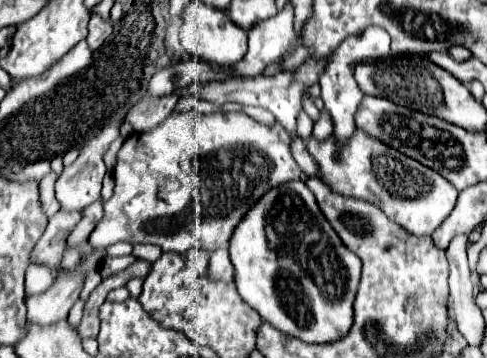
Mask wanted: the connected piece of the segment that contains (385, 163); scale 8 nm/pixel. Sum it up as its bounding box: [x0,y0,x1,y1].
[307,129,457,235]

